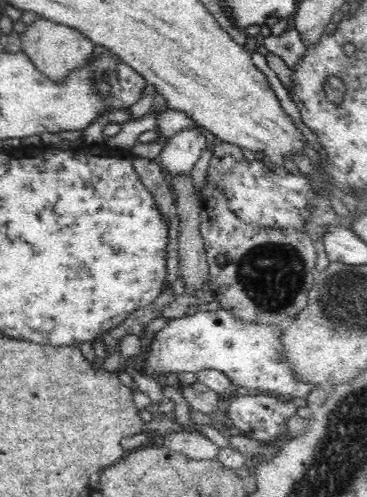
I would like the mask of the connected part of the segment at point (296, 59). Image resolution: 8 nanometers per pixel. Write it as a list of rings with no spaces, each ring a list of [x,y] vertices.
[[[289,28],[278,36],[266,33],[266,37],[261,46],[263,52],[271,52],[279,56],[291,71],[299,65],[307,46],[303,44],[303,38],[297,28]]]

